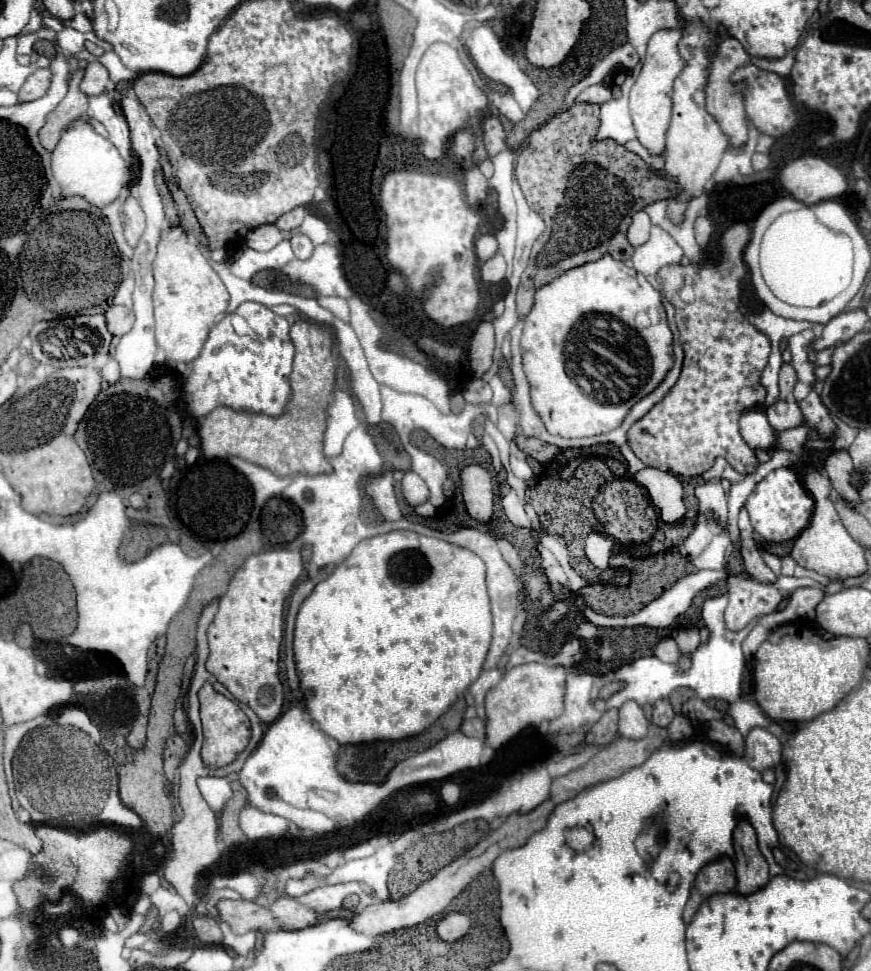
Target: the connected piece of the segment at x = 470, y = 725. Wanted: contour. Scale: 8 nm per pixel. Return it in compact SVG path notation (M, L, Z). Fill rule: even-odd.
M479 718L473 720L463 720L461 724L461 732L465 736L473 736L473 738L483 738L485 736L485 722Z

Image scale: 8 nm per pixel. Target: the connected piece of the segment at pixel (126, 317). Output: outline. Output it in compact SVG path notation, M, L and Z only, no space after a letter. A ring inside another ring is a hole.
M111 306L105 312L105 318L107 318L109 332L113 336L123 336L123 334L127 334L133 328L135 314L129 308L125 308L125 306Z

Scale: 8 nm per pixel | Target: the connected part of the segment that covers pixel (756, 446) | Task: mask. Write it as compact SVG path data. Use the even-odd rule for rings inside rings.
M747 412L741 416L739 420L741 426L741 436L743 440L753 448L753 450L777 450L775 448L775 440L779 438L779 434L773 430L773 426L769 424L765 412Z

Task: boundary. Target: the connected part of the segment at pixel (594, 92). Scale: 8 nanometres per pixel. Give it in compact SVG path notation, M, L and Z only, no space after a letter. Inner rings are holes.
M603 84L589 86L575 98L575 102L593 102L593 104L603 104L607 100L611 100L611 90Z

